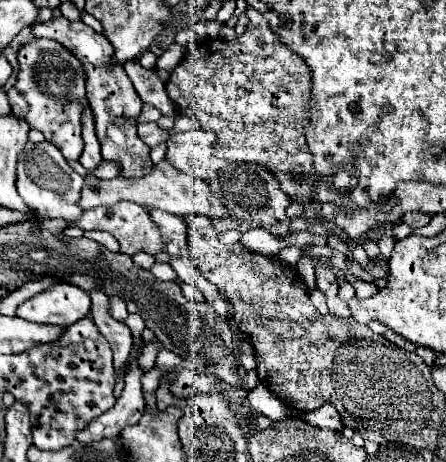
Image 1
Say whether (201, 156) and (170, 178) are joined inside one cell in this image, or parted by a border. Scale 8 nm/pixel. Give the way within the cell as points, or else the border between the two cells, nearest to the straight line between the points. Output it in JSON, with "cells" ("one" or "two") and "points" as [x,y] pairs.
{"cells":"two","points":[[165,158],[168,159],[168,162],[170,162],[172,166],[175,166],[179,171],[182,172]]}

